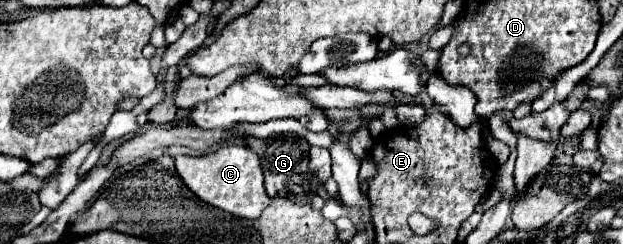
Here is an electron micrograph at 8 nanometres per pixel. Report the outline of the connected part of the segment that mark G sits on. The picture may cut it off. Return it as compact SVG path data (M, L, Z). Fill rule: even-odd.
M287 133L283 135L271 135L265 139L257 139L257 137L245 137L245 143L259 155L261 159L261 167L263 167L263 175L265 175L265 189L269 197L287 197L295 203L309 203L311 197L317 193L317 181L315 177L307 175L307 161L309 161L309 149L311 145L307 143L307 139L295 135L295 133Z

